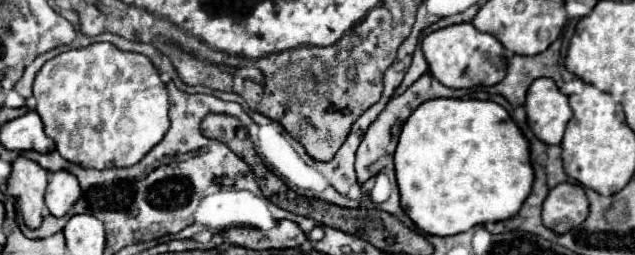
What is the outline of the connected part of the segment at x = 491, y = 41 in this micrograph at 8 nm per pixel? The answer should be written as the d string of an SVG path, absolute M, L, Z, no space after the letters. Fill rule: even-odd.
M455 24L427 34L421 42L431 74L449 88L493 86L505 78L503 46L491 34L475 30L473 24Z

